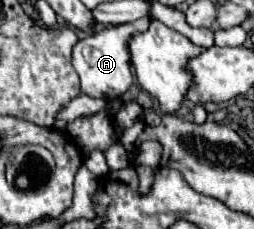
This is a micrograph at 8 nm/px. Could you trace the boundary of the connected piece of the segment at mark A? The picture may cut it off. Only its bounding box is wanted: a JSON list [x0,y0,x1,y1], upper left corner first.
[71,16,149,100]

